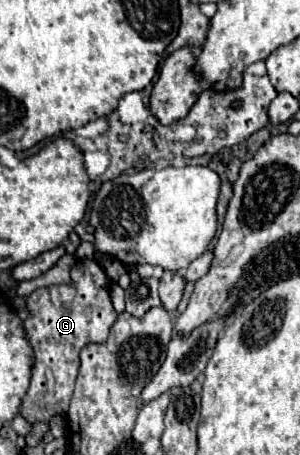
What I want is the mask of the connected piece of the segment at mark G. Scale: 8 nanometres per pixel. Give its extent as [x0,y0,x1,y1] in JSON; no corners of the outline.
[21,260,117,424]

